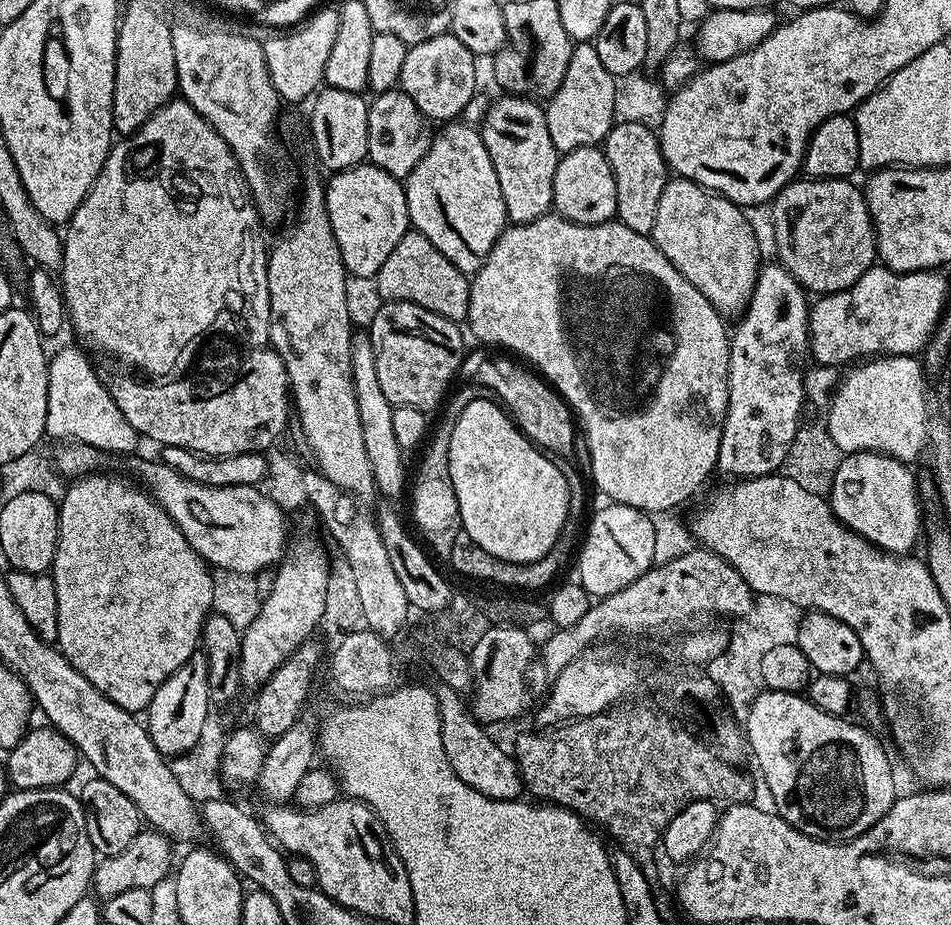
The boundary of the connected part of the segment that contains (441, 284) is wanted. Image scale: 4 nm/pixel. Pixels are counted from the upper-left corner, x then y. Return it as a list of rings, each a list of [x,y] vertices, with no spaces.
[[[410,230],[390,250],[390,258],[382,262],[374,277],[381,301],[401,300],[422,306],[447,320],[467,321],[470,306],[470,280],[459,272],[422,233]]]

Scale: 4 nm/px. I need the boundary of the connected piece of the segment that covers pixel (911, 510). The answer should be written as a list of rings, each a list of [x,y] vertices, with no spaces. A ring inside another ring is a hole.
[[[853,452],[845,455],[834,475],[830,493],[832,513],[854,534],[866,538],[876,548],[893,554],[908,554],[922,540],[922,501],[918,487],[918,476],[911,472],[907,463],[880,452]]]

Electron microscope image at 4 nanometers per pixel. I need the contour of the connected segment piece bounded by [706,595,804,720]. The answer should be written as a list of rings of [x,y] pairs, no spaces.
[[[760,595],[753,599],[747,614],[733,623],[735,626],[734,630],[731,629],[727,647],[708,663],[706,674],[714,682],[717,691],[728,700],[733,709],[731,715],[735,719],[747,719],[754,699],[765,691],[762,682],[763,655],[772,647],[796,643],[803,615],[804,610],[796,602],[773,595]]]

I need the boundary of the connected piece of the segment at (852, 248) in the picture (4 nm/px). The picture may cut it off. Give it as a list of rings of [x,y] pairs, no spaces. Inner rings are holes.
[[[848,178],[793,179],[770,204],[770,217],[774,228],[775,255],[784,269],[809,293],[827,294],[841,292],[877,263],[876,232],[872,228],[870,210],[864,201],[863,191]]]

